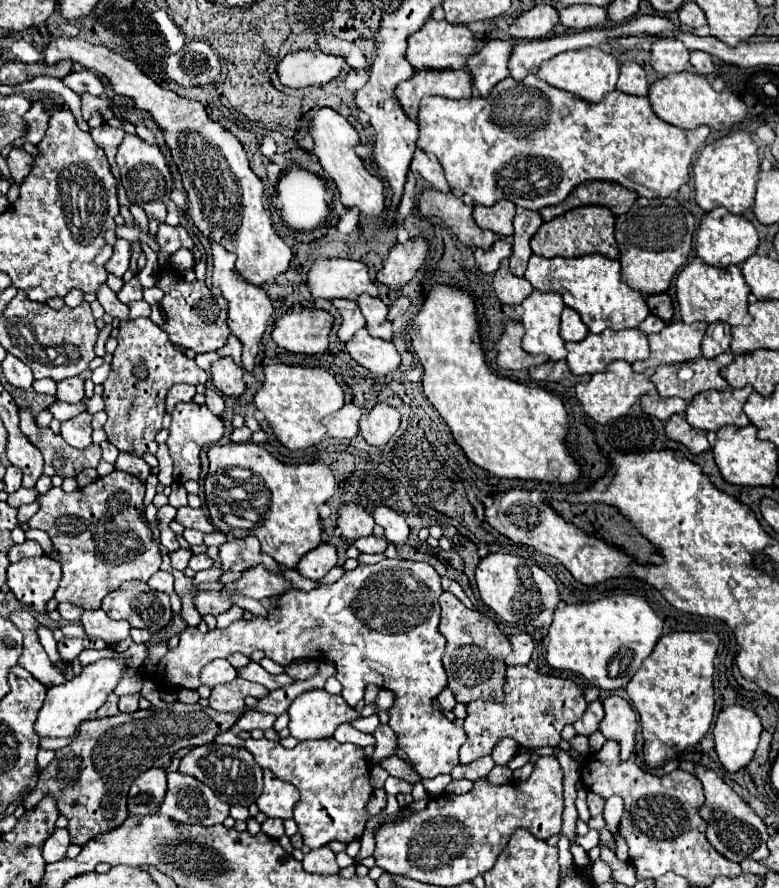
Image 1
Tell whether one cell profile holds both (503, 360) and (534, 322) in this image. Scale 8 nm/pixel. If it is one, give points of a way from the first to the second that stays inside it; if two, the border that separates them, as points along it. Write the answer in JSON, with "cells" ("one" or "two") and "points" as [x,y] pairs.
{"cells":"two","points":[[520,321],[525,329],[525,335],[522,339],[523,350],[529,354],[547,355],[548,359]]}

